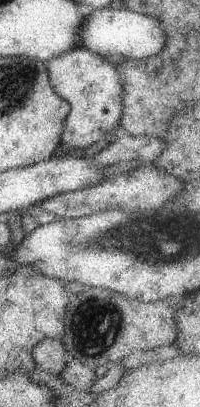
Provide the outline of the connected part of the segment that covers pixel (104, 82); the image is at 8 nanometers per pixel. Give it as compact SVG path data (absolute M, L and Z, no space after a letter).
M74 46L51 57L45 64L52 91L70 106L60 136L60 145L68 149L85 148L98 141L119 122L122 111L122 84L116 63L121 58L100 57L82 47Z

